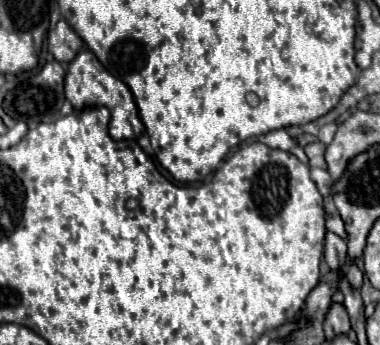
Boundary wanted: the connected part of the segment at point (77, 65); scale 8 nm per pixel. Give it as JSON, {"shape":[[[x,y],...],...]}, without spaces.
{"shape":[[[90,50],[78,52],[78,56],[68,64],[66,76],[64,76],[64,88],[66,88],[66,100],[81,110],[88,107],[104,106],[110,110],[110,136],[114,140],[130,140],[143,133],[144,126],[140,120],[136,102],[132,92],[124,82],[114,78]]]}

